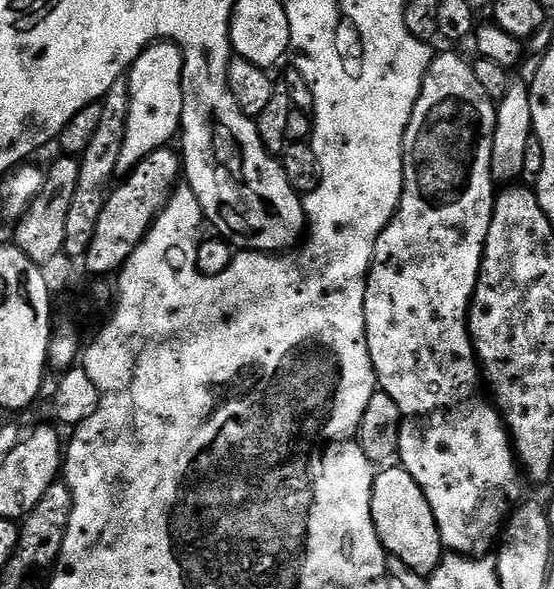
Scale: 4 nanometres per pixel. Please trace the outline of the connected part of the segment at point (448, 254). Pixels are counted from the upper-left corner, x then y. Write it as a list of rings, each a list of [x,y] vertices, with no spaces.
[[[440,54],[434,57],[429,65],[427,76],[421,82],[419,100],[411,112],[411,120],[407,124],[407,132],[403,140],[403,168],[405,169],[405,189],[401,192],[401,202],[393,219],[383,228],[379,240],[375,244],[373,262],[369,266],[369,277],[365,280],[365,335],[367,348],[371,356],[373,370],[377,374],[377,385],[380,393],[391,396],[395,404],[399,404],[401,413],[401,431],[397,445],[397,458],[400,465],[423,488],[427,502],[431,504],[431,512],[439,528],[442,547],[455,554],[465,554],[468,558],[486,557],[498,545],[502,537],[503,527],[508,523],[515,507],[522,501],[521,489],[527,486],[515,453],[512,437],[506,427],[501,411],[488,397],[473,398],[477,394],[477,385],[482,385],[483,371],[478,363],[477,354],[473,350],[473,342],[469,339],[469,306],[473,303],[473,293],[477,287],[477,277],[481,271],[481,261],[485,251],[487,232],[493,219],[493,199],[495,197],[495,181],[492,176],[492,146],[495,136],[497,107],[494,99],[483,92],[483,84],[475,80],[472,65],[464,62],[457,54]]]

